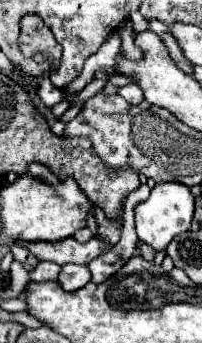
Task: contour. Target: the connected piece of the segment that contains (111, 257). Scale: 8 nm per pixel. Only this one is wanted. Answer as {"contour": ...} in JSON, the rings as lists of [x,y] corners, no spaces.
{"contour":[[[140,184],[140,188],[136,188],[134,192],[130,192],[126,196],[126,204],[124,204],[124,236],[120,238],[120,242],[106,254],[100,254],[98,258],[94,258],[94,262],[88,264],[90,272],[92,272],[92,282],[102,284],[106,282],[110,276],[114,276],[132,256],[136,250],[136,230],[134,230],[134,204],[144,200],[150,194],[148,184]]]}

